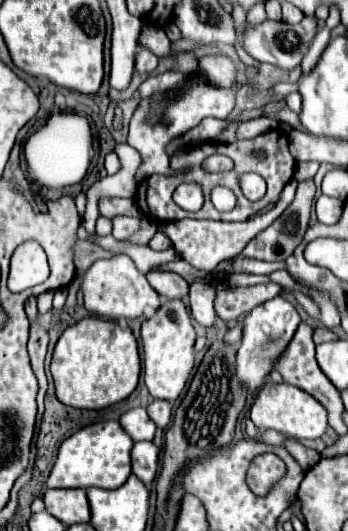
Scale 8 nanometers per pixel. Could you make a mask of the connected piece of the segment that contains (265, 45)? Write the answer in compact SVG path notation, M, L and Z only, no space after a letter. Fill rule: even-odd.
M304 17L300 23L290 25L286 21L264 21L258 27L248 27L246 25L246 35L244 35L244 47L246 51L260 63L270 63L282 69L296 69L302 63L302 57L306 55L314 35L318 31L318 23L316 17Z

